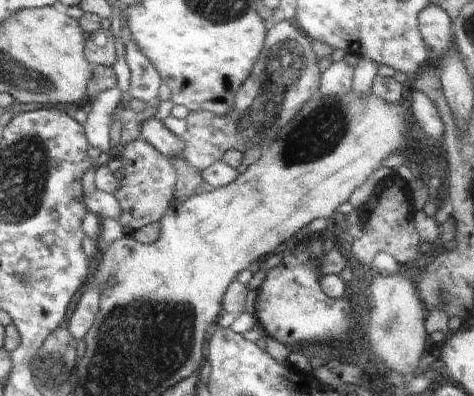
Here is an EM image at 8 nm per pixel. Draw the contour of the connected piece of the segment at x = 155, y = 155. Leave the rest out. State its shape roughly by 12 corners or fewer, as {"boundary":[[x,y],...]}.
{"boundary":[[145,136],[125,146],[116,194],[137,232],[174,200],[170,160]]}

